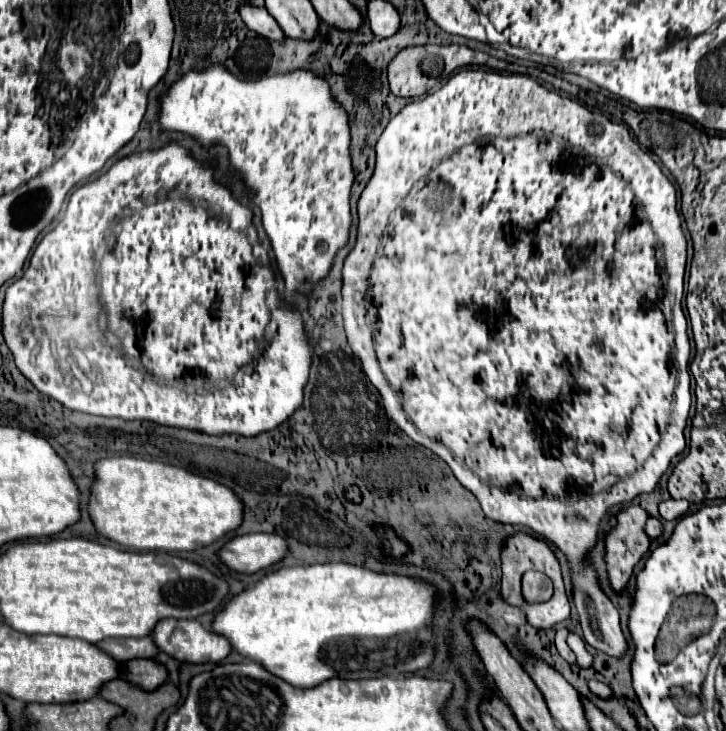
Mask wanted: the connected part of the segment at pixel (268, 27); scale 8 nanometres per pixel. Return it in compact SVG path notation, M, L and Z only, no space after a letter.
M242 4L240 6L240 16L246 22L246 26L254 32L258 32L264 38L282 42L286 36L282 32L282 28L276 24L276 20L270 16L270 12L266 8L258 8L252 4Z

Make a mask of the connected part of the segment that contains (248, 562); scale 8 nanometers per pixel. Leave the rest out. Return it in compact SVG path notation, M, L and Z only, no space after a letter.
M248 534L232 538L220 552L220 560L236 572L254 574L274 566L288 554L288 542L278 534Z

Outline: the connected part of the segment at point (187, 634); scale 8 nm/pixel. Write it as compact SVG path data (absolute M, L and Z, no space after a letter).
M160 620L152 632L156 646L180 662L222 662L232 646L198 620Z

